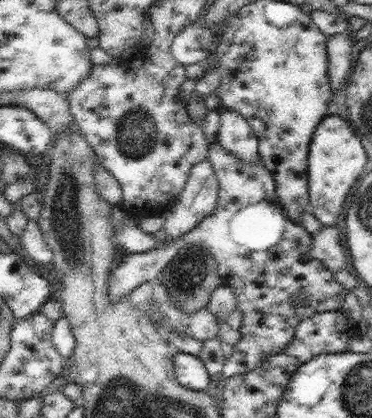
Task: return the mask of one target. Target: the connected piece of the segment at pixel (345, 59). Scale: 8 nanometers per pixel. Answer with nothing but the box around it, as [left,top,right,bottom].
[326,33,354,93]

